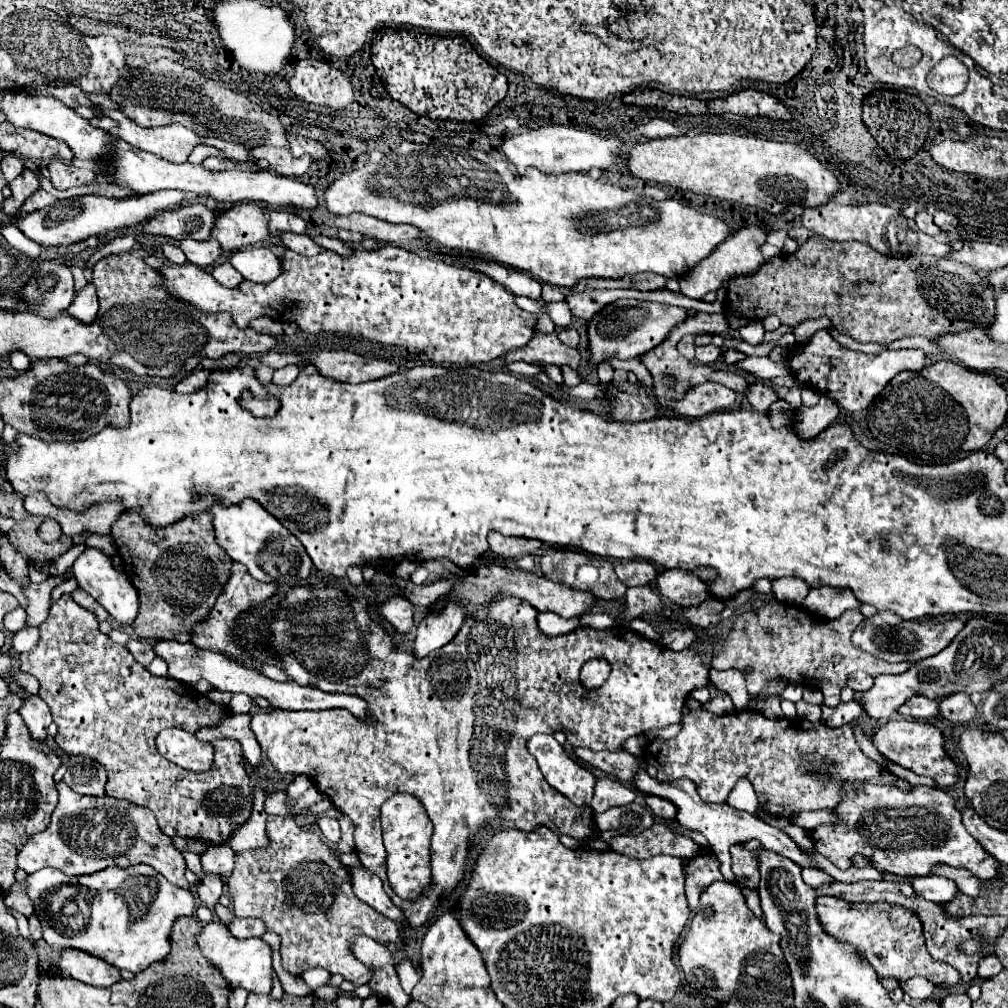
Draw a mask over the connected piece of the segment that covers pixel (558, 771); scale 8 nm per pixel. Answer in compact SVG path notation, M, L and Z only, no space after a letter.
M532 735L528 751L536 757L546 781L568 797L574 805L590 805L594 793L594 775L566 755L562 745L552 735Z

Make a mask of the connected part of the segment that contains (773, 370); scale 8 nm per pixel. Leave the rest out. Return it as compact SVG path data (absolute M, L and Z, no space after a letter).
M748 356L746 359L734 364L733 366L736 370L742 370L764 380L787 376L790 374L789 368L785 361L773 362L768 356Z

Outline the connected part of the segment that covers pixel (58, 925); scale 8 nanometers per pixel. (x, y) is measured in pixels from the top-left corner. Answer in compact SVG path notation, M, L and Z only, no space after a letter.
M132 865L132 867L126 867L126 869L120 869L120 867L108 867L108 869L102 869L100 873L92 873L92 875L80 875L80 877L66 877L64 873L60 873L58 869L42 869L34 875L28 875L28 895L30 899L34 901L34 907L36 907L36 915L40 917L42 921L42 929L44 929L44 941L56 949L80 949L80 951L88 951L100 959L104 959L106 963L118 967L118 969L126 969L126 971L132 971L132 973L140 973L144 971L150 963L156 963L156 961L162 961L168 953L170 953L170 931L172 931L172 925L178 917L184 917L184 915L192 915L194 913L194 895L190 889L184 889L184 887L178 887L178 885L172 885L170 881L166 881L160 873L156 873L152 867L148 865Z

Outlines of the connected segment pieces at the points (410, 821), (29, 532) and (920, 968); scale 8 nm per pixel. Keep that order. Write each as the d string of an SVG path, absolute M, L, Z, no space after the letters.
M396 793L384 801L380 807L382 821L382 837L388 853L388 881L394 893L402 899L416 899L432 881L430 873L430 837L432 837L432 821L426 815L424 805L408 793Z
M34 517L20 519L14 525L14 529L8 533L8 537L12 543L18 545L18 551L26 561L36 561L36 563L50 563L72 547L72 537L68 535L62 535L54 543L44 543L38 537L38 523L34 521Z
M818 897L816 911L826 933L840 941L854 943L862 953L862 957L866 957L872 963L872 967L878 973L878 979L892 977L896 981L906 981L910 977L920 975L932 981L934 985L960 983L960 973L952 971L950 965L944 965L934 957L930 957L922 935L922 923L910 909L900 909L900 905L888 905L884 901L848 903L838 897Z

